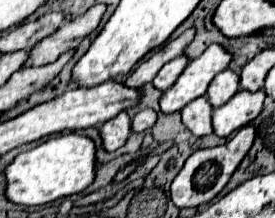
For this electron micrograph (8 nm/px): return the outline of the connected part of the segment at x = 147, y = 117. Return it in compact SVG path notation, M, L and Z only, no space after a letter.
M152 108L140 110L134 118L132 118L132 130L134 132L146 132L156 124L156 112Z

